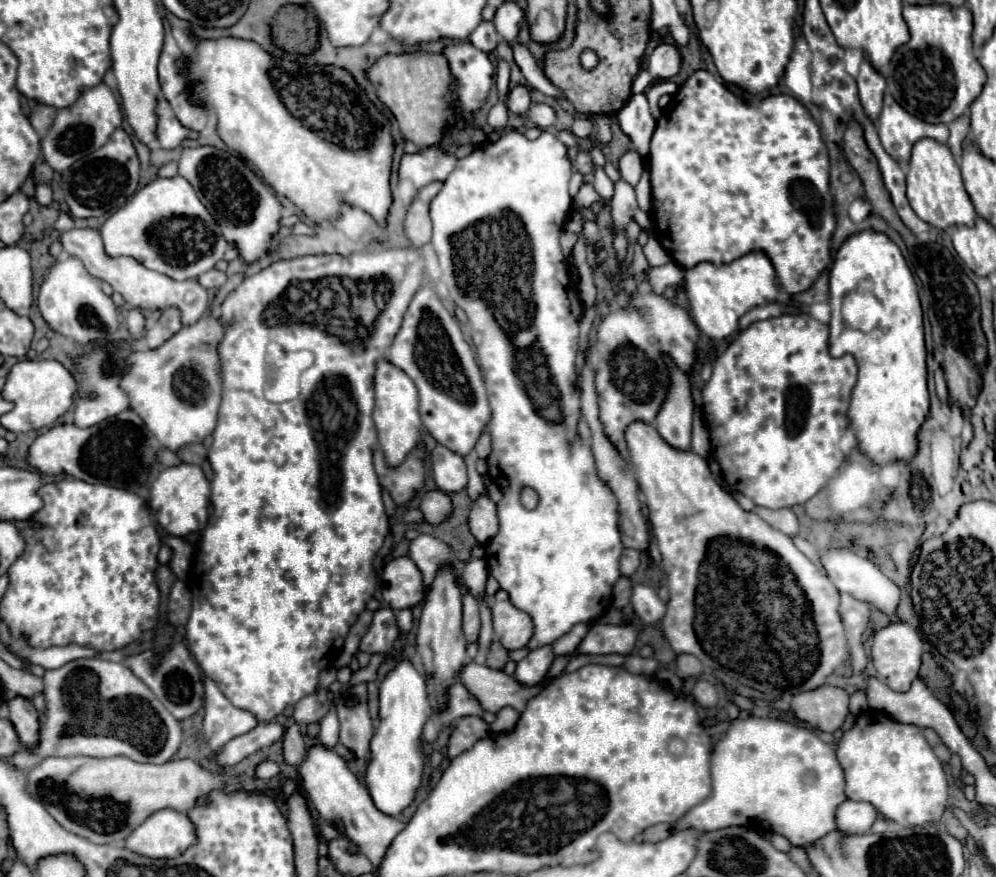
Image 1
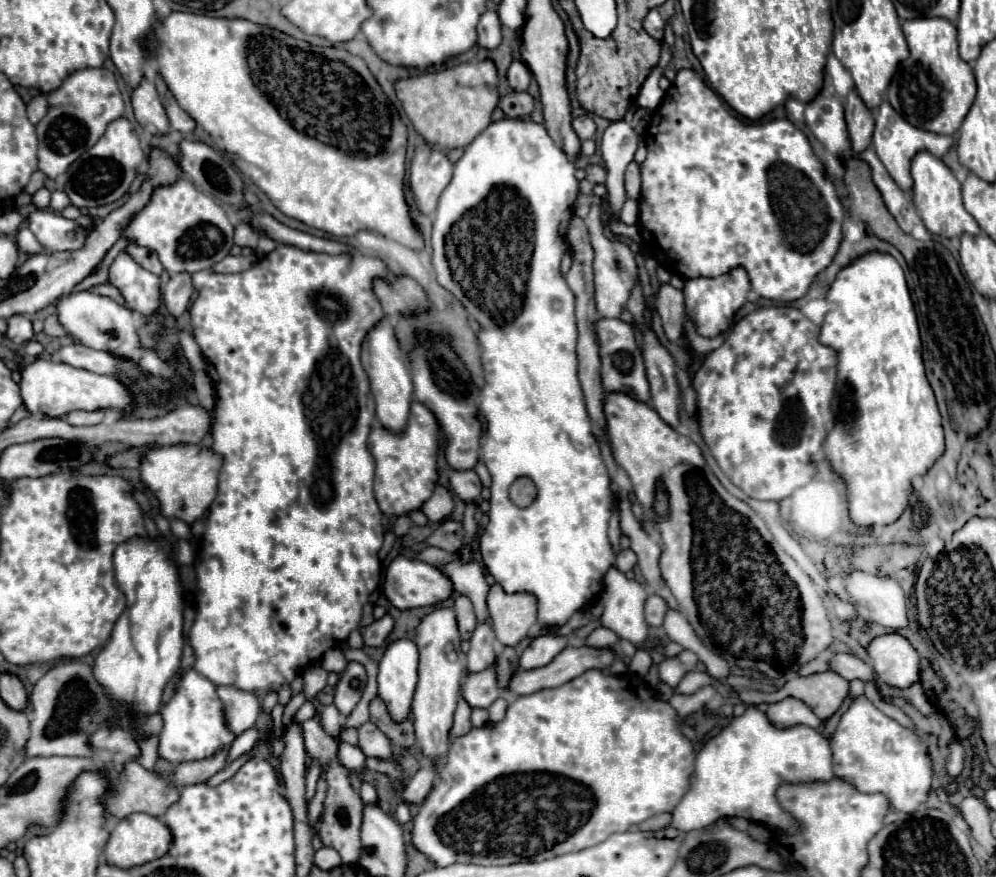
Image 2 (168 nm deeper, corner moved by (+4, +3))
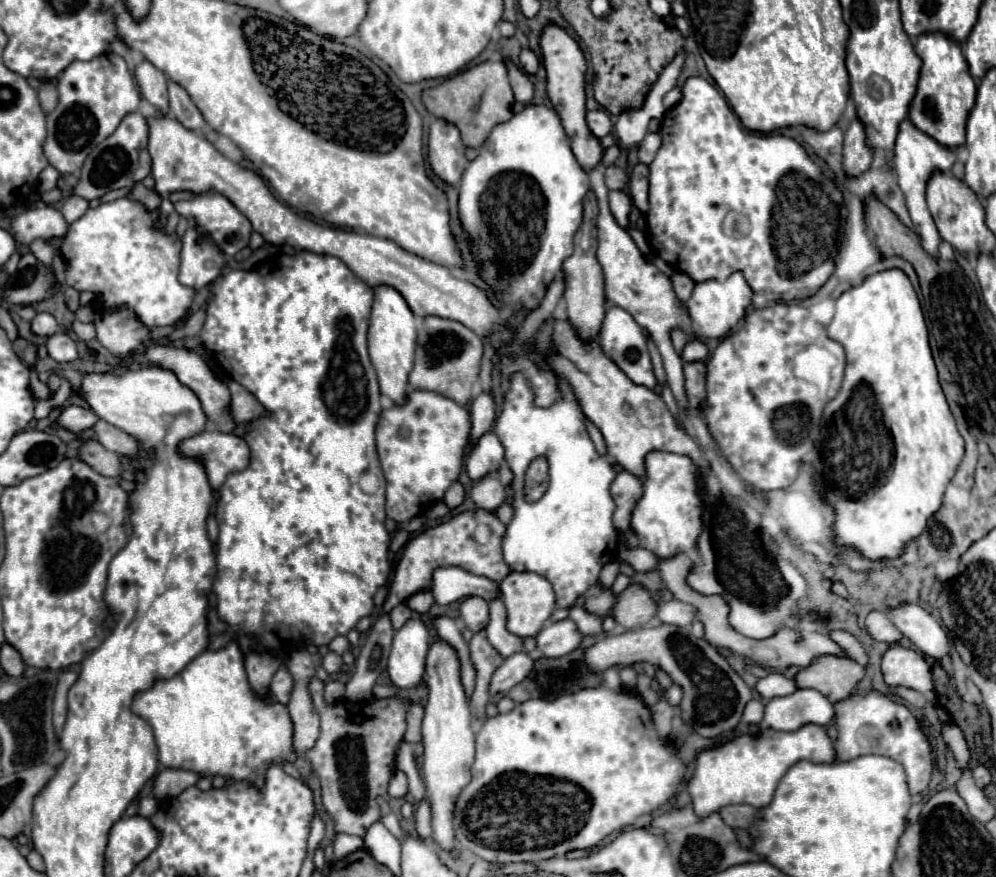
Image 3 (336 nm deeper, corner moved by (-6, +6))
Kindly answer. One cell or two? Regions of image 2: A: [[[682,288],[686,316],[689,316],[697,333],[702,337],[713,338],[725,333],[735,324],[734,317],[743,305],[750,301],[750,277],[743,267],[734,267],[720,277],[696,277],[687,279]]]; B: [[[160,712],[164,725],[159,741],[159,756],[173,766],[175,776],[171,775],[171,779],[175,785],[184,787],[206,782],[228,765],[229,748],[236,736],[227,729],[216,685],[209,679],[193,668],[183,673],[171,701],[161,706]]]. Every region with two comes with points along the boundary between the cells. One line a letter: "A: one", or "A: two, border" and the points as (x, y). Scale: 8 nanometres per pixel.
A: one
B: two, border (229, 746), (221, 746), (210, 755), (200, 759), (178, 762), (173, 767)

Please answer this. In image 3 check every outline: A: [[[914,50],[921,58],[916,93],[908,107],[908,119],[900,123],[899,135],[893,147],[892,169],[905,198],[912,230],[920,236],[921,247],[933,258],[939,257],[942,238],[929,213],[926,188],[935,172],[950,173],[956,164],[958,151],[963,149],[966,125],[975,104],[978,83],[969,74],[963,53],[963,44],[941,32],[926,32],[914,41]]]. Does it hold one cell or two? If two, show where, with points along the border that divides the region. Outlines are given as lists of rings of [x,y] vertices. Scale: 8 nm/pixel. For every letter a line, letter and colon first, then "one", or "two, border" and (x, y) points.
A: two, border (909, 118), (911, 122), (936, 141), (958, 150)

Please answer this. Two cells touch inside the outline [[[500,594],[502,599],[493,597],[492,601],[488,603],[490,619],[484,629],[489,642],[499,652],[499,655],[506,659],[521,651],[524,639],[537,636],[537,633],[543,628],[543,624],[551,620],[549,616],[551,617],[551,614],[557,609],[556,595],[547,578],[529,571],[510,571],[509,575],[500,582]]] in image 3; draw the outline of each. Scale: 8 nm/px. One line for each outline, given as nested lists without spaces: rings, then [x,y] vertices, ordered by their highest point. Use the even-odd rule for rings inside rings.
[[[510,571],[509,575],[500,582],[500,594],[507,610],[507,628],[512,634],[516,634],[516,637],[528,639],[537,636],[543,624],[551,620],[549,616],[551,617],[557,609],[556,595],[551,582],[537,573]]]
[[[493,597],[492,601],[488,603],[488,613],[490,619],[484,629],[489,642],[499,652],[499,655],[506,659],[521,651],[524,638],[516,637],[516,634],[512,634],[507,628],[507,610],[502,599]]]

